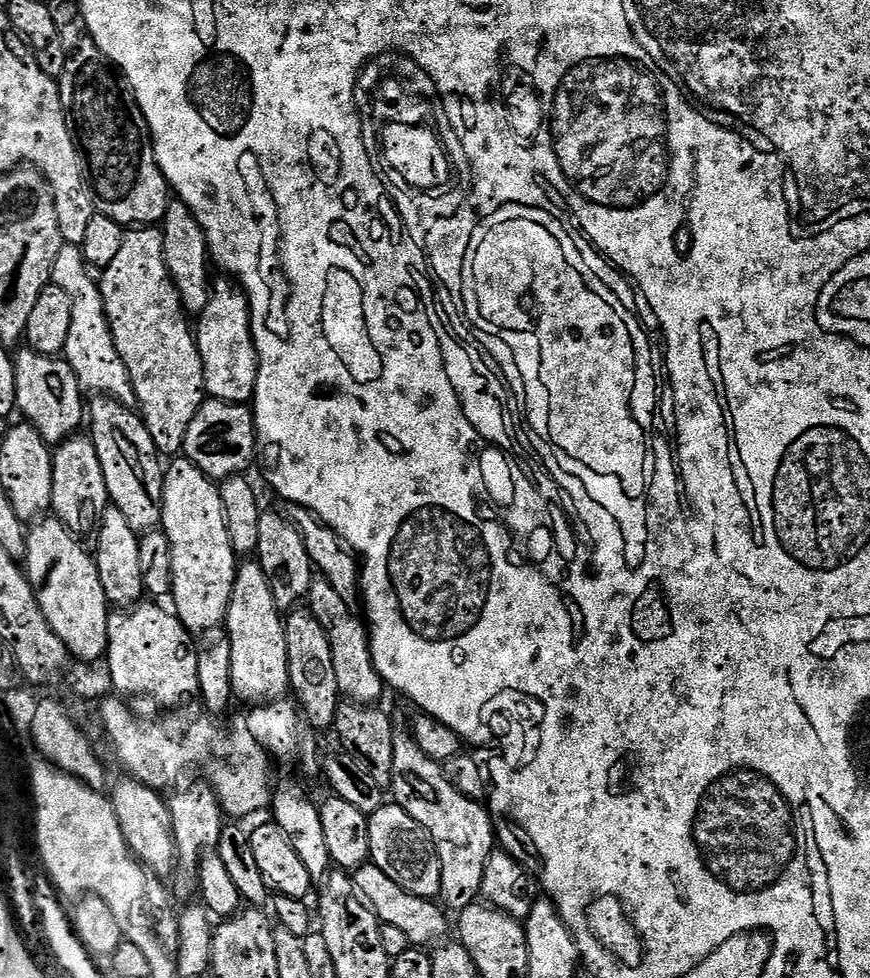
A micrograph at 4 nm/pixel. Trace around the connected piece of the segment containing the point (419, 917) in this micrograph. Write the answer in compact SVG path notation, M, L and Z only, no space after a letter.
M371 862L355 869L354 879L362 898L366 898L381 924L389 924L404 931L409 945L436 946L447 937L444 936L448 932L448 920L444 917L446 912L435 899L416 897L410 891L402 889L385 871Z

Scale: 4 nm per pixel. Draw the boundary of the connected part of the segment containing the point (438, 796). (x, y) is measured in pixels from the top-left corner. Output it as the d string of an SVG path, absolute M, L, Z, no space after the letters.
M393 731L394 738L394 770L392 771L392 782L390 792L394 795L395 803L414 818L429 831L430 838L433 839L437 846L438 858L441 860L441 890L439 899L442 901L445 909L459 910L477 903L481 899L480 887L482 886L482 878L484 877L484 867L490 858L490 854L494 851L492 844L492 823L493 817L490 815L489 809L485 807L481 801L471 800L462 794L458 794L458 790L454 790L454 786L450 786L450 782L446 778L443 767L437 764L435 760L431 760L426 754L422 754L422 750L418 746L415 735L411 731L400 732Z

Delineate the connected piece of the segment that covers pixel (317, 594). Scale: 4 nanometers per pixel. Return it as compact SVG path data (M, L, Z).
M327 578L313 579L306 606L312 611L314 618L322 622L322 630L326 630L326 638L330 638L330 650L334 650L334 671L338 677L341 697L353 704L379 705L384 692L386 693L386 685L374 664L372 637L367 623L355 616L354 608L346 604Z

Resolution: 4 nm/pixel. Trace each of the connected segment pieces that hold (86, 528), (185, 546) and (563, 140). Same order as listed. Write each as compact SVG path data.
M87 435L69 436L53 451L54 490L52 491L51 511L55 519L61 520L72 535L84 542L95 541L102 514L110 507L106 478L102 474L102 462L98 462L98 450Z
M176 458L167 465L164 474L164 519L162 531L168 536L172 547L174 578L172 579L171 603L176 603L174 614L193 634L211 634L227 621L230 594L234 590L234 578L238 557L226 530L226 514L222 506L219 487L194 462L187 458Z
M590 60L587 64L579 64L572 68L560 84L556 94L560 104L556 104L556 136L560 140L560 160L564 160L564 168L568 168L568 176L592 196L592 200L600 200L600 204L632 204L632 200L640 200L640 196L648 196L648 192L656 192L656 184L660 184L660 176L664 176L664 148L660 148L660 132L668 132L668 120L660 120L660 104L664 94L660 90L657 77L641 65L621 60Z

